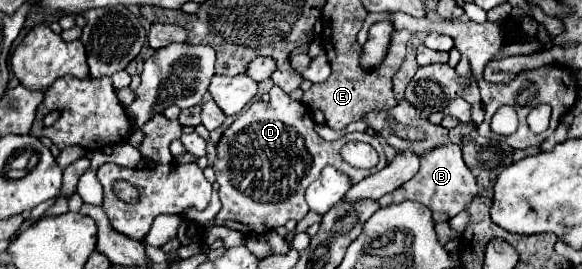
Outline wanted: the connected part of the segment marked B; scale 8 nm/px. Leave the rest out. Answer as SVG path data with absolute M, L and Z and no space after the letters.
M448 143L448 145L436 147L430 153L420 155L420 159L422 159L420 161L420 171L408 183L400 185L396 191L378 199L378 203L382 207L390 205L390 203L402 203L406 199L414 199L414 201L420 201L422 205L430 207L432 215L434 215L434 221L440 223L440 221L448 221L454 215L458 215L460 211L464 211L468 207L468 203L478 195L476 177L472 175L472 171L464 163L462 149L458 145Z

